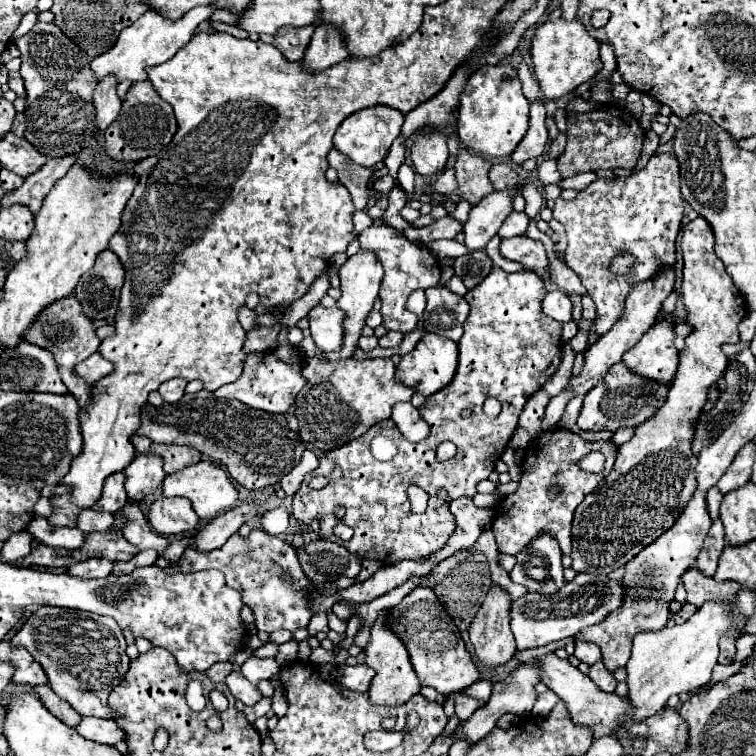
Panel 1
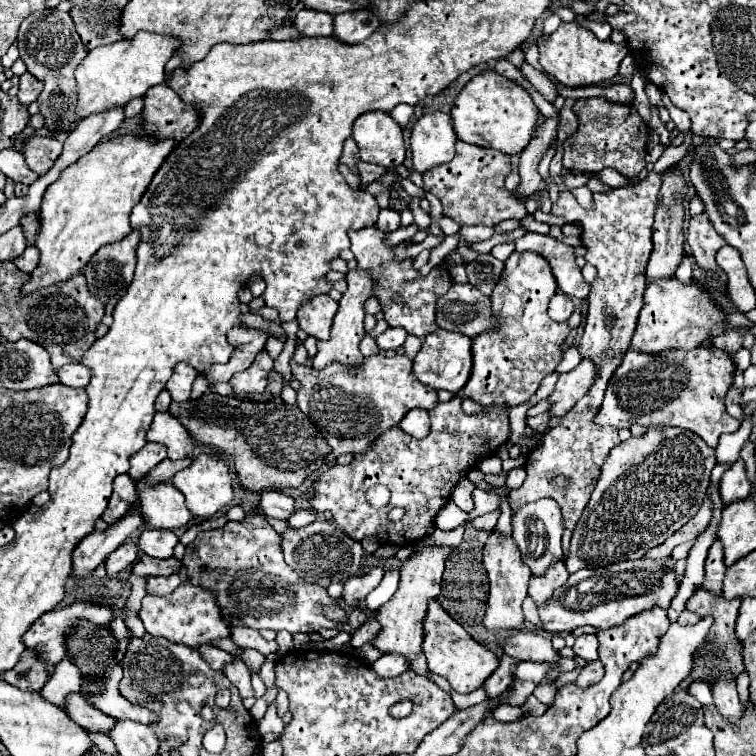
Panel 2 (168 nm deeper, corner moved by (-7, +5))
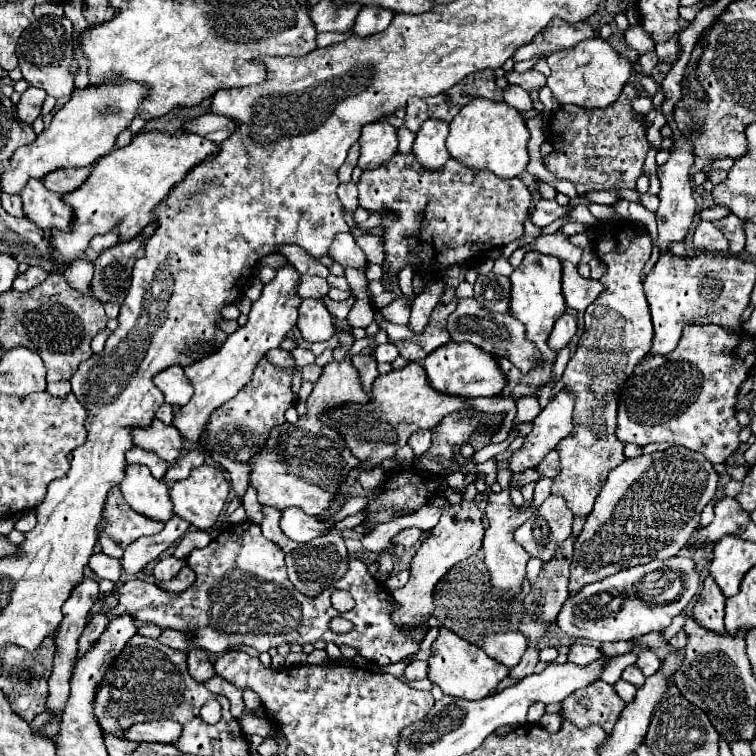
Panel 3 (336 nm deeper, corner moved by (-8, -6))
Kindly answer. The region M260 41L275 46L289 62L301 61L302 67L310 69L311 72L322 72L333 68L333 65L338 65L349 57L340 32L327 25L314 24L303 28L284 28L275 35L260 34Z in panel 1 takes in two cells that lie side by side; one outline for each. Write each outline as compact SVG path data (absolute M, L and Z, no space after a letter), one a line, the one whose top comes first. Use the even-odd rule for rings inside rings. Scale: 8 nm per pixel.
M316 24L303 28L284 28L275 35L260 34L260 41L275 46L289 62L301 61L315 27Z
M320 24L315 27L301 64L304 69L310 69L311 72L322 72L333 68L333 65L338 65L348 57L340 32L336 28Z

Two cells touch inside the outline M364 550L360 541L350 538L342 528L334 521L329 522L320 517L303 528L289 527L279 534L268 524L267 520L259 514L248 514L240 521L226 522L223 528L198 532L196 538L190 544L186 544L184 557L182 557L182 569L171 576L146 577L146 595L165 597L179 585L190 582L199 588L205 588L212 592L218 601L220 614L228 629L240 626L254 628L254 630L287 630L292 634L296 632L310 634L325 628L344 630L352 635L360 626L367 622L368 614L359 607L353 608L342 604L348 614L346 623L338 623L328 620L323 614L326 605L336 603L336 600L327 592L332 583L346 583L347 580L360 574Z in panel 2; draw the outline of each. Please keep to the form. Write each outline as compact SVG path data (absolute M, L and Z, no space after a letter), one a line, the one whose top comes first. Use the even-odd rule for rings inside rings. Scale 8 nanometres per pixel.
M256 513L248 514L238 522L226 522L223 528L198 532L193 542L186 544L182 562L182 569L177 574L146 577L146 595L165 597L185 582L210 590L218 601L220 614L228 629L240 626L257 631L287 630L292 634L310 634L321 628L336 628L352 635L368 620L364 610L345 604L342 607L349 617L346 623L328 620L323 608L336 603L336 600L328 594L326 587L302 580L286 564L280 534Z
M320 517L303 528L289 527L280 534L281 547L286 564L302 580L328 587L332 583L346 583L347 580L360 574L364 550L360 541L350 538L334 521L329 522Z

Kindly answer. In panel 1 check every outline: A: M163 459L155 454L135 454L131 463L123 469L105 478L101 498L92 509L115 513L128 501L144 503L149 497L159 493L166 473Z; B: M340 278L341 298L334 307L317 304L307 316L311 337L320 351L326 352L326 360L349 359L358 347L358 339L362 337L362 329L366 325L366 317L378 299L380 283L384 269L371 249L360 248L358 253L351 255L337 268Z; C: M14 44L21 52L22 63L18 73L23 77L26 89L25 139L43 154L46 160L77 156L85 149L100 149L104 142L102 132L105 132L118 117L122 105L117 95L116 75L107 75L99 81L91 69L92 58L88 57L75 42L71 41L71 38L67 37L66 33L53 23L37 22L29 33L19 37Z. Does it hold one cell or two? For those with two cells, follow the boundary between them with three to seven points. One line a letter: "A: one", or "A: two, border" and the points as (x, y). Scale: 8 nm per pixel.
A: two, border (122, 473), (125, 475), (123, 485), (129, 500)
B: two, border (335, 306), (345, 316), (344, 336), (342, 346), (338, 350), (326, 352)
C: two, border (99, 81), (94, 88), (92, 101), (95, 121), (102, 131)

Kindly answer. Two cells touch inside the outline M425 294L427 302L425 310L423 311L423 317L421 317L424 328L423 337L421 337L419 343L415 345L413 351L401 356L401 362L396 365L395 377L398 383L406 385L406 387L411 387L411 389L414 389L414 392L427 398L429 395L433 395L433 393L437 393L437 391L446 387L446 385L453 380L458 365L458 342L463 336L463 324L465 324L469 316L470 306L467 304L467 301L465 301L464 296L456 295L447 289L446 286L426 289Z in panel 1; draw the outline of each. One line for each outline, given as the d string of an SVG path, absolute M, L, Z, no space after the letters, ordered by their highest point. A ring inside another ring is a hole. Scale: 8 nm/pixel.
M446 286L426 289L425 294L427 302L421 317L424 332L459 342L470 312L464 296L456 295Z
M424 332L413 351L401 356L401 362L396 365L396 381L426 398L446 387L455 375L458 365L458 342L443 338L435 333Z

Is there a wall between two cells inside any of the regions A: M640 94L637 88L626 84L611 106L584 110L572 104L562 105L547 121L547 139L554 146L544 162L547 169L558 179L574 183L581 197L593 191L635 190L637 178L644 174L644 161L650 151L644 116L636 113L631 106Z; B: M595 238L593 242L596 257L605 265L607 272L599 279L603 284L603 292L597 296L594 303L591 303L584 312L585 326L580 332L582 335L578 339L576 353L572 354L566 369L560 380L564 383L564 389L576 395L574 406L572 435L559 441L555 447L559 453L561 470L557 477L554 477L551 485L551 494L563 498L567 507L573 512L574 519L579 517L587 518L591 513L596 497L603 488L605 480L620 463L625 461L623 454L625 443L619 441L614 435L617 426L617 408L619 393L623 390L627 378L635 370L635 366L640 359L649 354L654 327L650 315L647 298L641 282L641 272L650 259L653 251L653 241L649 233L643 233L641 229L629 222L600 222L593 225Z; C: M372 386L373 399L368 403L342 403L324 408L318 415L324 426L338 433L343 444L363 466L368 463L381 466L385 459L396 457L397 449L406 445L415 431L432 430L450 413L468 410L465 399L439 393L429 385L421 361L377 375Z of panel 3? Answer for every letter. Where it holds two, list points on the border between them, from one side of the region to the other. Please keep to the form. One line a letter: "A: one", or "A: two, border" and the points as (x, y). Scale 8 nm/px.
A: one
B: one
C: one

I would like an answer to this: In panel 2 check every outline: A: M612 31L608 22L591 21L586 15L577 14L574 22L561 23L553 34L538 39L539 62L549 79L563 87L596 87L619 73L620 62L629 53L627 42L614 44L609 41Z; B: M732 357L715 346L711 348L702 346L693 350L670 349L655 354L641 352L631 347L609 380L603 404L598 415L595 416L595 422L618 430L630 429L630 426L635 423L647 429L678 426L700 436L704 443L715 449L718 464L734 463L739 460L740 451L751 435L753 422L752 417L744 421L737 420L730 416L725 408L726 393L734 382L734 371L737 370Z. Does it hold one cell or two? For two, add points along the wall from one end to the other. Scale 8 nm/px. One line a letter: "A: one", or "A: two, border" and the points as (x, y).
A: two, border (573, 22), (586, 27), (600, 39), (608, 41)
B: two, border (741, 421), (737, 430), (724, 432), (719, 437), (716, 448)

